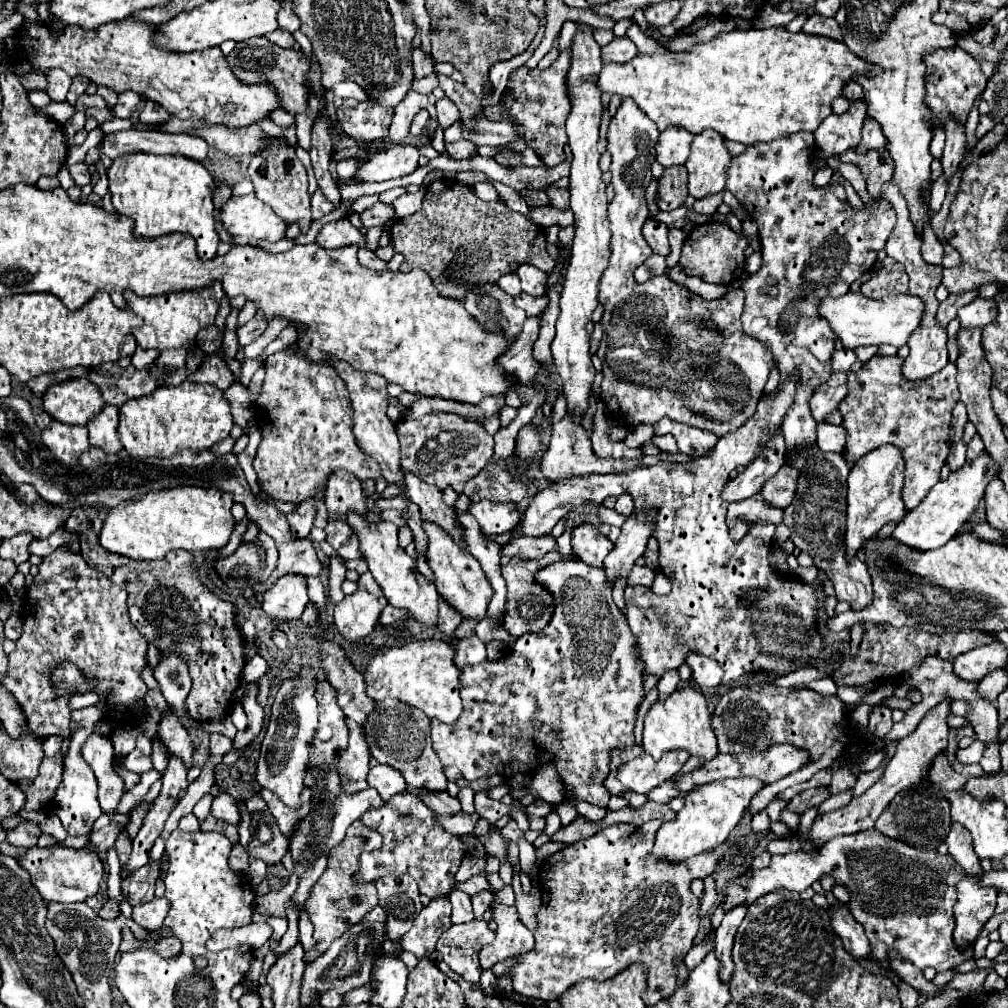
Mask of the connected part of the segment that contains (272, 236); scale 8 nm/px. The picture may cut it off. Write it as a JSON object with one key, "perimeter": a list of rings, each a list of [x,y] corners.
{"perimeter":[[[251,192],[247,196],[231,196],[227,200],[227,204],[221,210],[221,222],[225,226],[225,230],[229,234],[239,234],[239,236],[247,236],[251,240],[269,240],[269,242],[279,242],[285,238],[285,230],[287,224],[285,220],[281,220],[273,208],[269,208],[269,204],[257,200],[257,196]]]}

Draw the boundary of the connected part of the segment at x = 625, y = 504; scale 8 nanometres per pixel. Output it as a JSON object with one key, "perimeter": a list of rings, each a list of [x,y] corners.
{"perimeter":[[[621,494],[621,496],[617,498],[615,510],[621,512],[621,514],[625,514],[625,516],[631,516],[631,512],[633,512],[633,498],[631,498],[629,494]]]}

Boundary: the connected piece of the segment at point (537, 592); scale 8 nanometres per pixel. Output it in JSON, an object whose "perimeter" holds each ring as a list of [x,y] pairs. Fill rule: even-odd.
{"perimeter":[[[551,550],[539,560],[523,560],[519,556],[513,556],[507,566],[503,566],[503,578],[507,582],[507,604],[505,604],[505,630],[513,636],[523,636],[525,632],[541,632],[553,614],[553,598],[551,594],[535,582],[535,574],[539,568],[563,560],[557,550]]]}

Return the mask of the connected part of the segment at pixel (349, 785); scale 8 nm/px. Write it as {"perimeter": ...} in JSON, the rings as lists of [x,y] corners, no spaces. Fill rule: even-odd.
{"perimeter":[[[347,718],[347,728],[349,728],[349,744],[345,752],[337,752],[337,768],[341,788],[343,792],[359,792],[367,788],[367,772],[369,772],[369,744],[365,730],[357,726],[353,720]]]}

